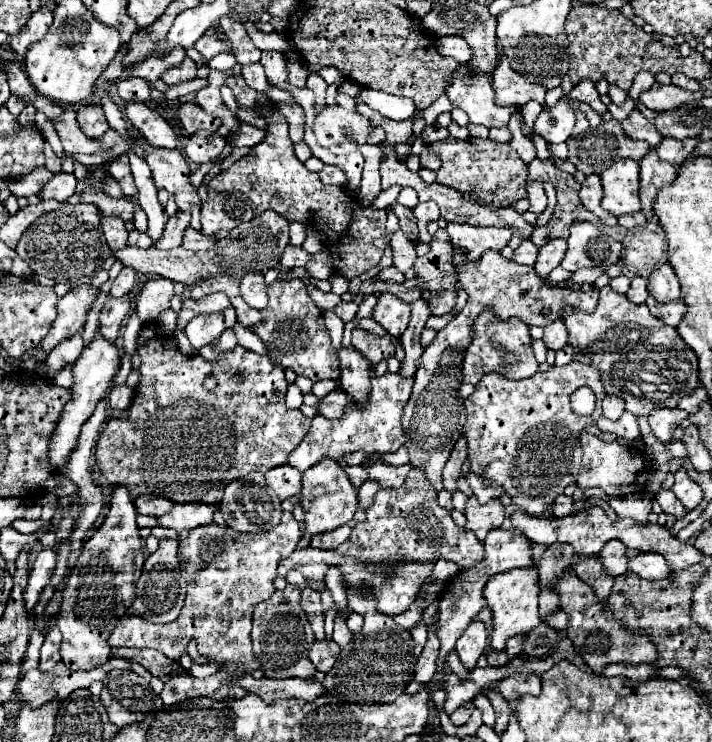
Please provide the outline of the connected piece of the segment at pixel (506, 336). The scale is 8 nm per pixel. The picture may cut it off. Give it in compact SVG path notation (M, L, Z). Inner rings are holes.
M483 312L483 316L479 316L479 320L473 326L475 330L479 328L479 334L473 334L473 344L465 354L465 362L463 362L463 380L469 384L477 384L485 374L489 372L497 372L501 376L505 376L507 380L523 380L529 378L537 372L537 360L533 356L533 348L531 348L531 334L529 334L529 326L523 324L521 320L495 320L491 316L491 312ZM483 320L487 320L485 326L479 326Z

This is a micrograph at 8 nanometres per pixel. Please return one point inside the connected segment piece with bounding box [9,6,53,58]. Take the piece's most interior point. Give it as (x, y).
(37, 26)

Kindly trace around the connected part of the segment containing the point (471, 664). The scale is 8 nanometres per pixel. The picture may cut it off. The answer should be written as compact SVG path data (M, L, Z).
M473 622L467 626L467 630L457 640L457 654L467 670L473 670L477 666L477 660L487 648L487 630L481 622Z

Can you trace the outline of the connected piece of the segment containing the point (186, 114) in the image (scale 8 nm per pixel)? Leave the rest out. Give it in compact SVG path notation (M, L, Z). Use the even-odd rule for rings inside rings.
M187 102L187 104L181 104L179 108L179 118L185 126L185 130L189 134L197 132L197 130L211 130L211 132L217 132L217 128L221 126L221 122L217 118L213 118L211 114L207 114L203 108Z

